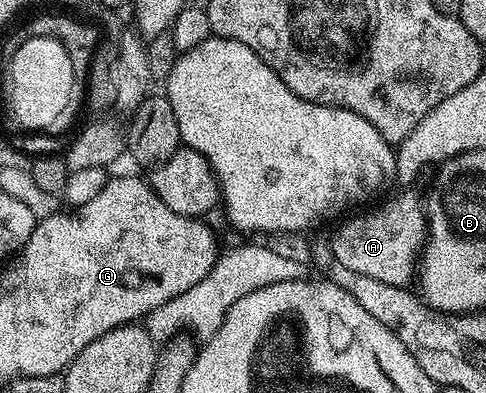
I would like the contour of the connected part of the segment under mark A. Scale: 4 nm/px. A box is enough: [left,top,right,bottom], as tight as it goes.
[331,194,426,286]

